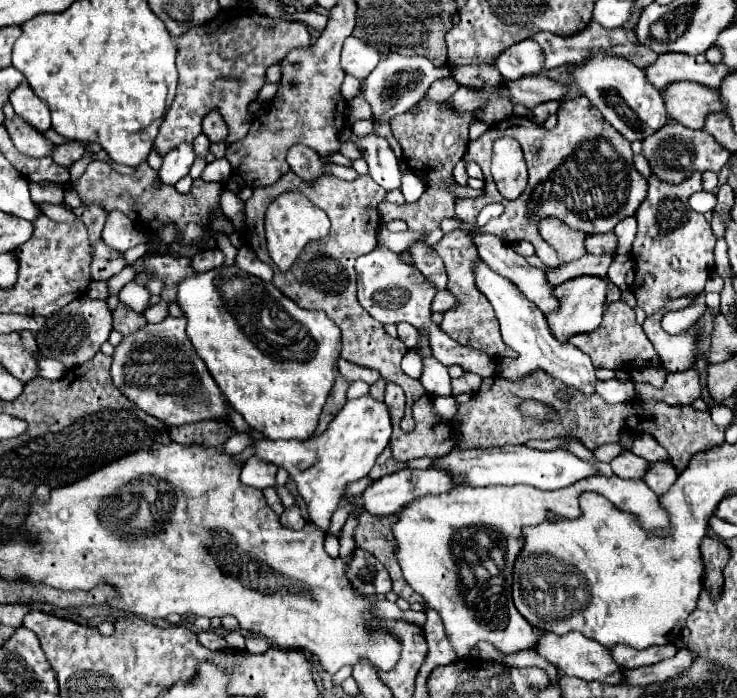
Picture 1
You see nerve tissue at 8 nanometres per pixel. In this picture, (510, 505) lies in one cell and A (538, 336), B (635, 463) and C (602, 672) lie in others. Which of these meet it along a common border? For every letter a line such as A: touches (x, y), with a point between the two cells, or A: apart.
A: apart
B: touches (627, 478)
C: touches (535, 639)

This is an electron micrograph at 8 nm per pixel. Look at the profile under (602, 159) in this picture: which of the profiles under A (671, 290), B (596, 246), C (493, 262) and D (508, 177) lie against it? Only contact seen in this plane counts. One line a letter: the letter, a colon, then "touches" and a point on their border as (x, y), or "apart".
A: touches (644, 198)
B: touches (599, 232)
C: touches (493, 235)
D: touches (525, 166)

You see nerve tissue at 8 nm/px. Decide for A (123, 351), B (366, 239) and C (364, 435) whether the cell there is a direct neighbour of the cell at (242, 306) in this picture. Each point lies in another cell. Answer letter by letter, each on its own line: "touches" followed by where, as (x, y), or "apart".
A: touches (202, 360)
B: touches (312, 309)
C: touches (286, 438)

